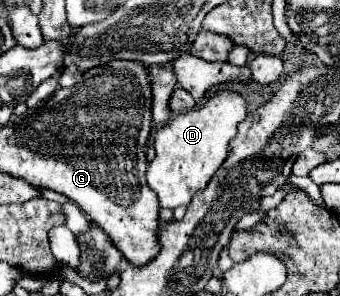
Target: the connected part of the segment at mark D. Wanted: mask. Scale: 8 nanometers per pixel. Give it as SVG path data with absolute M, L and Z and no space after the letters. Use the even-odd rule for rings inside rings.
M234 91L214 93L204 107L194 111L174 115L162 129L156 131L154 149L156 157L148 165L146 179L152 191L160 199L160 207L176 209L178 205L188 205L196 191L202 191L210 177L218 171L228 155L228 143L236 135L236 125L246 119L248 101Z

